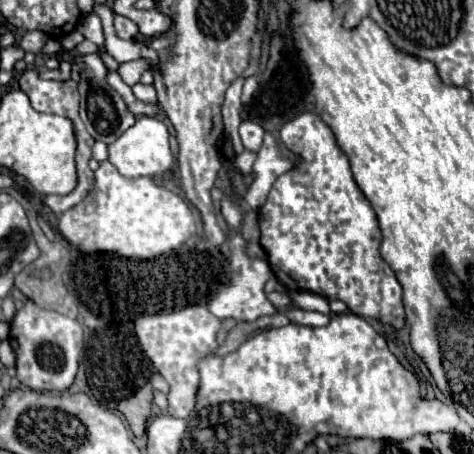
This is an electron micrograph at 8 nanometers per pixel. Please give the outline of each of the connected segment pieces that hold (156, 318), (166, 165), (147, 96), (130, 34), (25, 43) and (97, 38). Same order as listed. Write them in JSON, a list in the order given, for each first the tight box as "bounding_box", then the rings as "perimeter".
[{"bounding_box":[134,304,224,417],"perimeter":[[[192,304],[182,309],[163,310],[155,314],[144,314],[142,317],[138,317],[135,320],[134,331],[138,342],[146,355],[150,357],[152,365],[156,367],[156,371],[168,381],[170,385],[170,393],[168,393],[168,413],[172,417],[188,417],[194,409],[194,397],[196,397],[196,387],[200,383],[200,375],[198,375],[198,367],[196,363],[206,355],[206,353],[214,353],[218,349],[218,343],[216,343],[216,333],[218,329],[222,327],[222,321],[224,319],[218,319],[214,317],[210,311],[208,311],[207,305]]]},{"bounding_box":[108,115,174,179],"perimeter":[[[142,115],[136,119],[136,123],[130,129],[126,129],[120,135],[120,139],[116,139],[114,143],[108,145],[108,161],[124,177],[152,177],[152,179],[170,177],[172,167],[174,167],[174,157],[170,153],[168,137],[170,137],[170,133],[168,133],[168,127],[164,125],[164,121]]]},{"bounding_box":[132,83,156,103],"perimeter":[[[136,83],[132,87],[132,93],[144,101],[144,103],[156,103],[156,91],[154,91],[154,85],[142,85],[142,83]]]},{"bounding_box":[114,15,138,39],"perimeter":[[[114,15],[114,27],[116,27],[116,35],[120,39],[134,39],[138,33],[136,23],[132,23],[130,19],[126,19],[122,15]]]},{"bounding_box":[18,31,46,53],"perimeter":[[[28,31],[28,33],[24,33],[24,37],[22,37],[22,41],[18,43],[18,47],[20,49],[24,49],[24,51],[32,51],[32,53],[38,53],[40,51],[40,47],[44,45],[44,41],[46,41],[46,33],[42,33],[42,31]]]},{"bounding_box":[76,13,104,45],"perimeter":[[[88,13],[82,17],[80,25],[76,27],[88,41],[96,43],[96,45],[104,45],[104,35],[102,35],[102,23],[100,23],[100,17],[96,17],[94,13]]]}]

